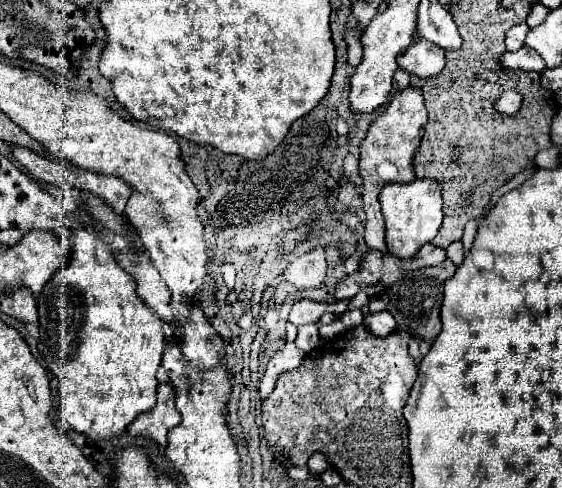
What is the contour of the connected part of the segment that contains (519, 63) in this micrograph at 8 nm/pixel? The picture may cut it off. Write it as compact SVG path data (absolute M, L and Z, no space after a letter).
M522 46L518 52L504 52L502 64L508 68L522 68L522 70L536 70L536 72L542 72L544 68L542 56L528 46Z

